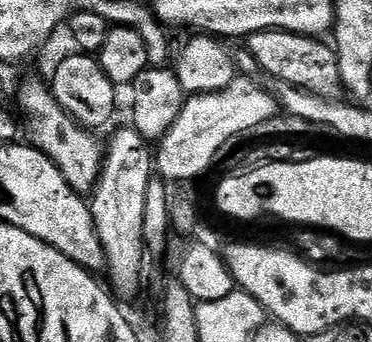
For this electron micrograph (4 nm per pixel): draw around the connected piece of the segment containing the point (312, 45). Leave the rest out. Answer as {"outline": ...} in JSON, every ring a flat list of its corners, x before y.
{"outline":[[267,28,264,32,250,34,247,47,251,58,259,62,266,77,269,75,273,80,282,80,311,94,319,94,319,98,338,101,342,99,343,89,339,78,337,53,324,39,304,36,298,32,284,32,281,28]]}

